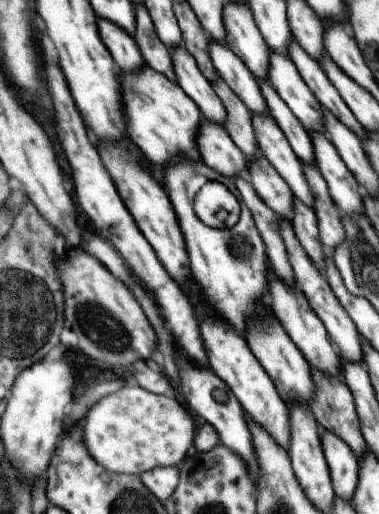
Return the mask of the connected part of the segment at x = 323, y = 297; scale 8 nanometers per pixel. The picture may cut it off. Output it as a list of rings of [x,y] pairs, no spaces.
[[[285,219],[279,221],[279,236],[281,236],[289,261],[293,271],[294,284],[305,295],[308,305],[315,313],[315,316],[321,320],[327,334],[333,342],[341,359],[347,359],[353,362],[361,362],[362,352],[360,347],[360,336],[355,328],[353,321],[349,318],[348,312],[342,307],[342,304],[333,294],[331,287],[327,284],[326,278],[322,271],[319,270],[311,259],[305,254],[303,247],[299,244],[295,236],[292,224]]]

